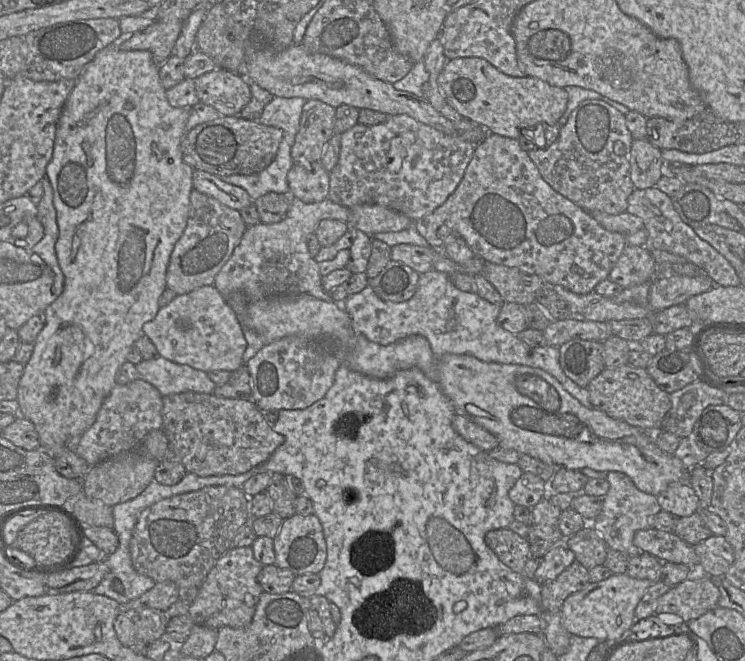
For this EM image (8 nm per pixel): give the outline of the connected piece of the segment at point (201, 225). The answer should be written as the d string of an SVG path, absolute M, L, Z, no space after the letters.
M192 190L187 225L170 256L166 273L167 288L177 296L202 286L213 285L216 275L231 257L246 229L240 211Z

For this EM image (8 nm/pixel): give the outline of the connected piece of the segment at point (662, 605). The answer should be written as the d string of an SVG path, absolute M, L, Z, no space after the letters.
M691 569L686 580L671 587L657 600L655 615L676 614L688 623L716 608L719 597L719 589L710 576Z

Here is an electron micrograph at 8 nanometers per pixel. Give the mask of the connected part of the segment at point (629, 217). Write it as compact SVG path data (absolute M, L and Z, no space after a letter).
M591 211L589 213L606 230L623 234L626 245L647 246L648 231L639 217L627 211L617 215L600 211Z

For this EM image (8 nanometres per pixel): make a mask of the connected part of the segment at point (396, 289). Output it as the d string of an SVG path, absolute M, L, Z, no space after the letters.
M390 260L381 272L370 279L375 294L384 301L404 302L416 292L419 273L409 266Z

